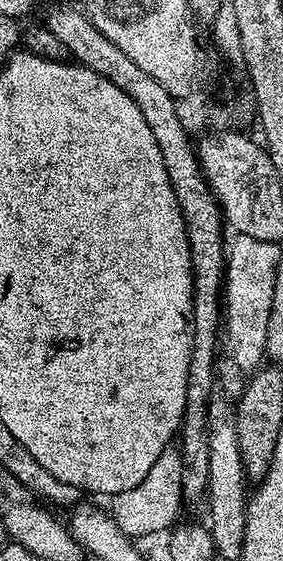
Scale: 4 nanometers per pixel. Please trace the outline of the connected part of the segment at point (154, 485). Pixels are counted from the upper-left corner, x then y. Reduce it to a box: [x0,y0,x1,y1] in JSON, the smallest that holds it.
[108,447,184,539]

